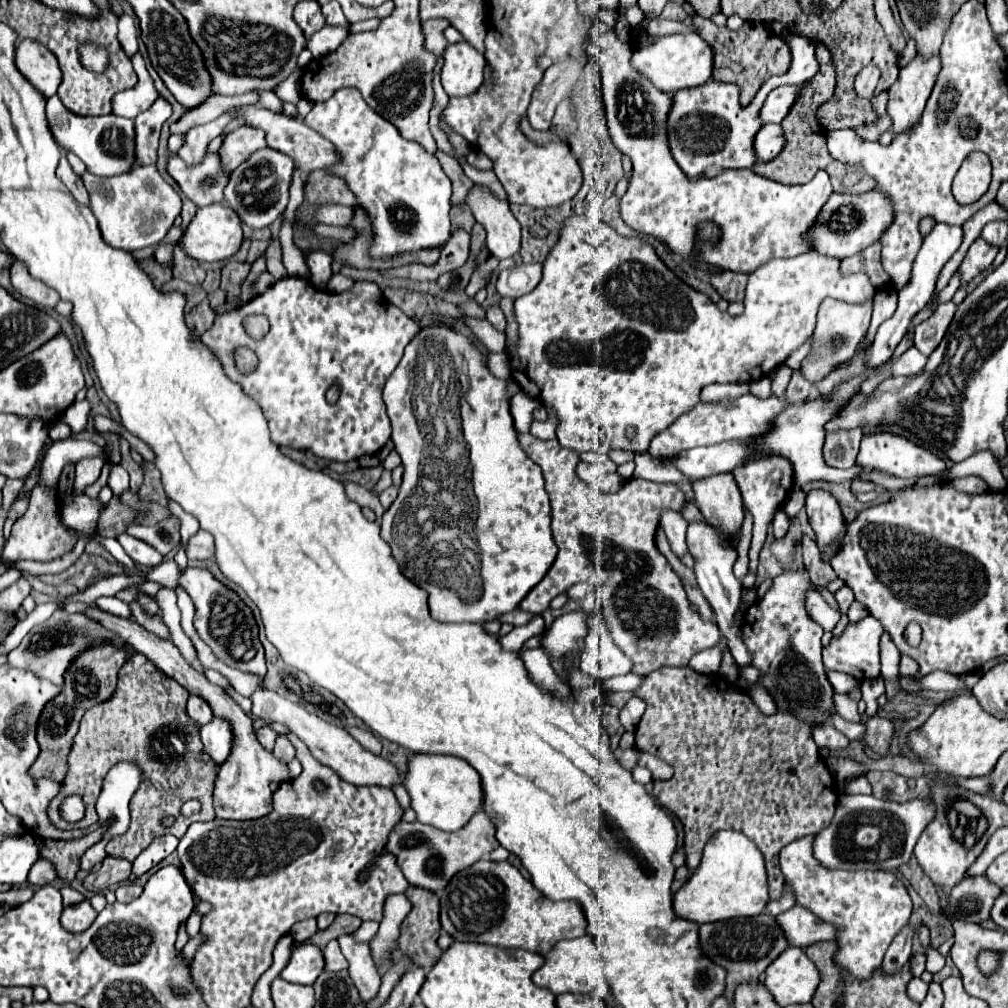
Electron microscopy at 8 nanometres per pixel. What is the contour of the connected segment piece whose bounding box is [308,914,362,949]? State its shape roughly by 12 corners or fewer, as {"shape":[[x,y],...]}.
{"shape":[[338,914],[330,927],[318,931],[310,944],[324,945],[362,925],[358,917]]}

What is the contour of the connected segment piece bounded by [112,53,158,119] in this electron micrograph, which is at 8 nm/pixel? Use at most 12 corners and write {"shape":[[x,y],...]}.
{"shape":[[142,55],[132,59],[138,83],[112,97],[112,115],[134,119],[158,99]]}

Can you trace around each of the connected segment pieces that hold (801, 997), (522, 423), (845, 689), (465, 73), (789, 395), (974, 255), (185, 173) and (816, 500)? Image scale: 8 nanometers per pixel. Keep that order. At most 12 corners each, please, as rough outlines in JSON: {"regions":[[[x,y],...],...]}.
{"regions":[[[800,947],[768,965],[764,981],[780,1007],[808,1003],[818,969]],[[518,393],[510,411],[514,427],[528,431],[532,411],[540,403],[526,393]],[[828,671],[836,693],[850,693],[860,687],[848,673]],[[466,41],[444,51],[442,87],[468,97],[484,81],[484,57]],[[794,371],[784,397],[792,403],[814,393],[808,381]],[[982,237],[970,245],[962,265],[961,287],[992,265],[998,249]],[[170,157],[168,173],[198,207],[222,203],[228,175],[220,157],[186,167]],[[810,491],[806,511],[820,549],[848,521],[828,491]]]}

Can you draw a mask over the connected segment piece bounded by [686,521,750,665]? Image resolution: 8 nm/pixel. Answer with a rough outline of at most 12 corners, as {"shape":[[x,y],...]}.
{"shape":[[690,523],[694,573],[738,665],[750,665],[732,617],[742,583],[734,547],[710,525]]}

